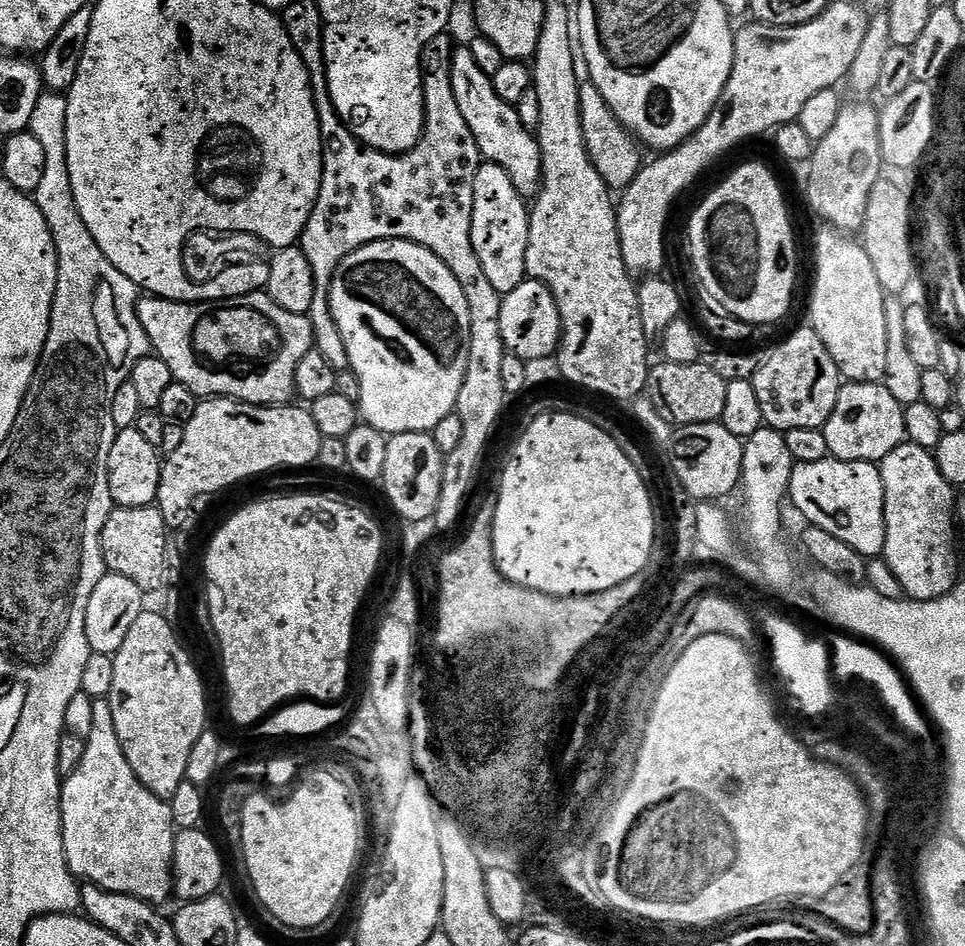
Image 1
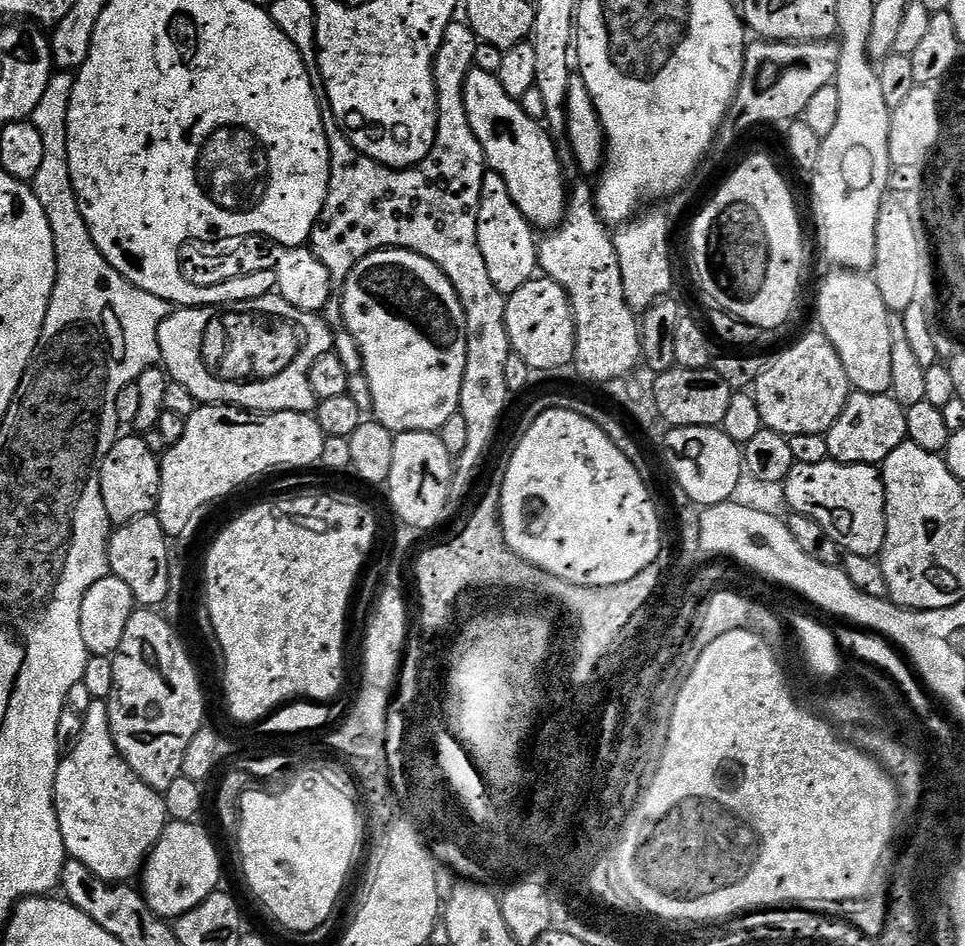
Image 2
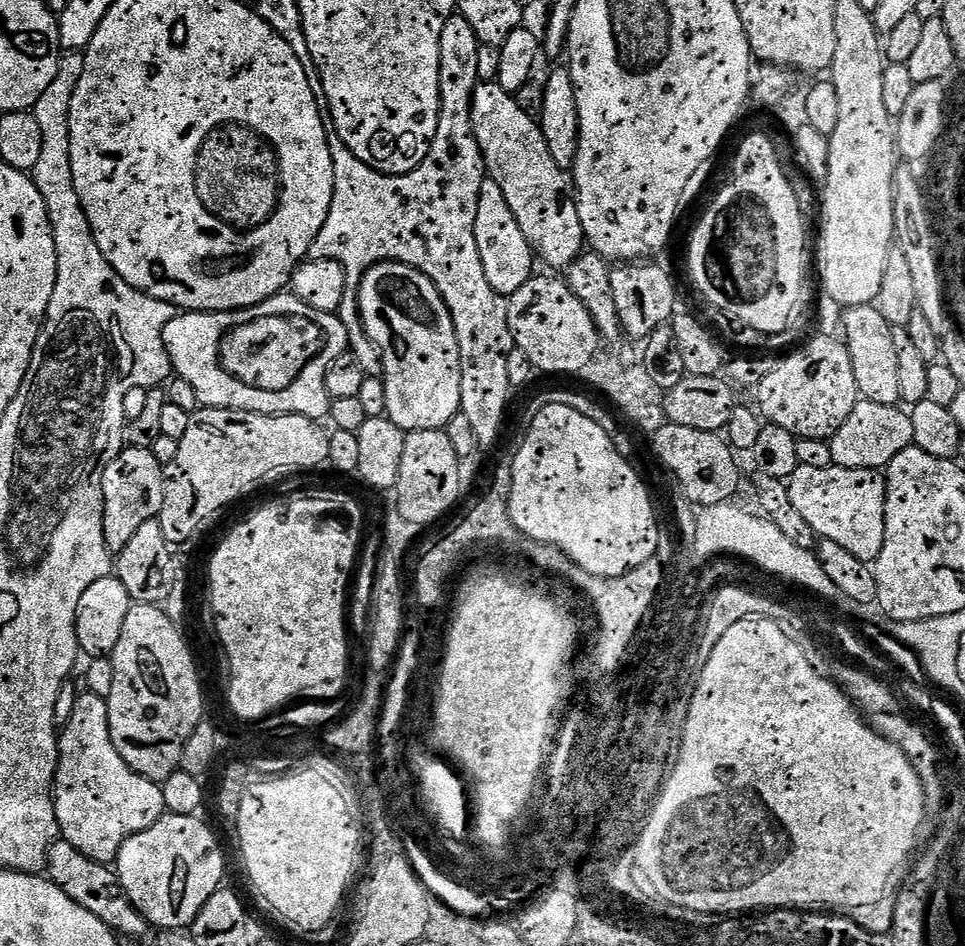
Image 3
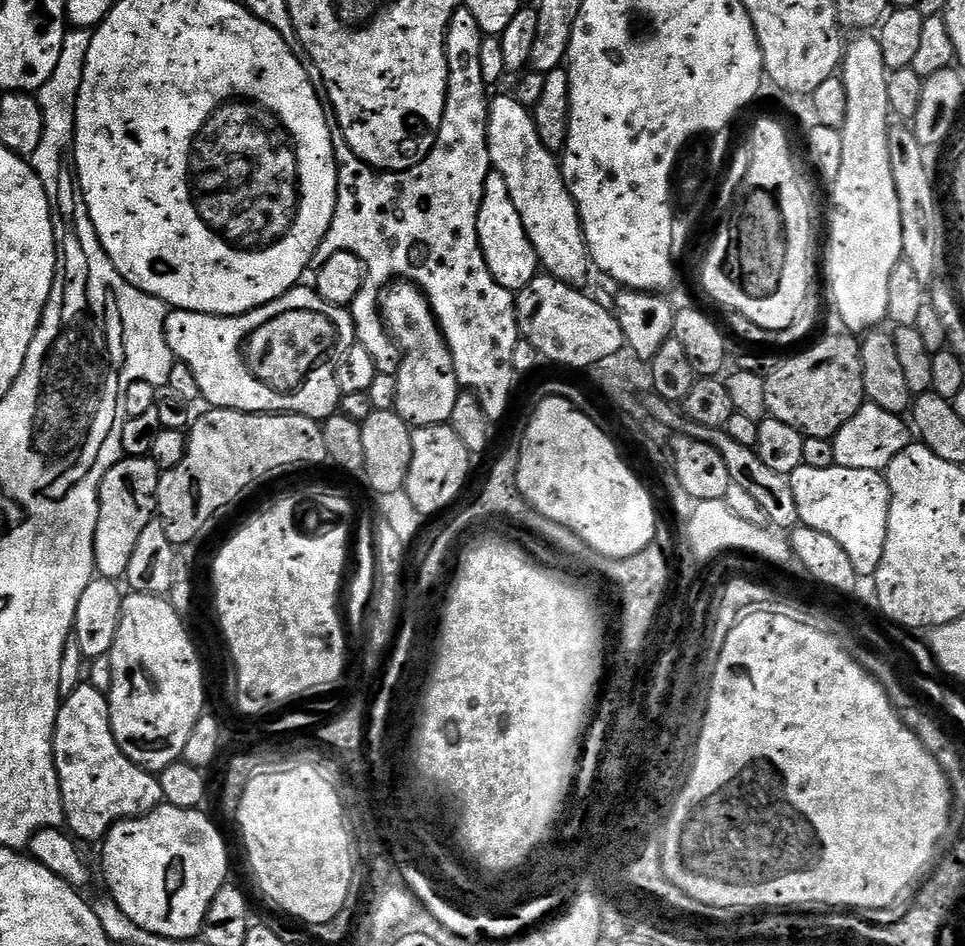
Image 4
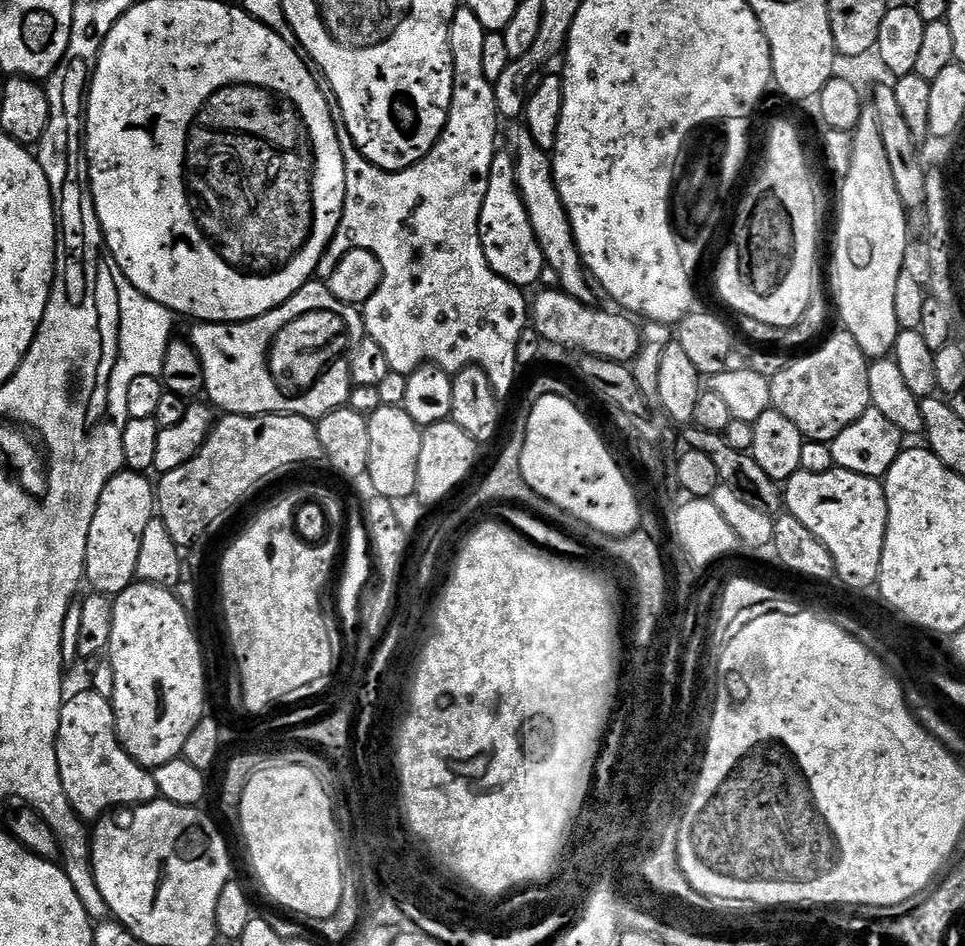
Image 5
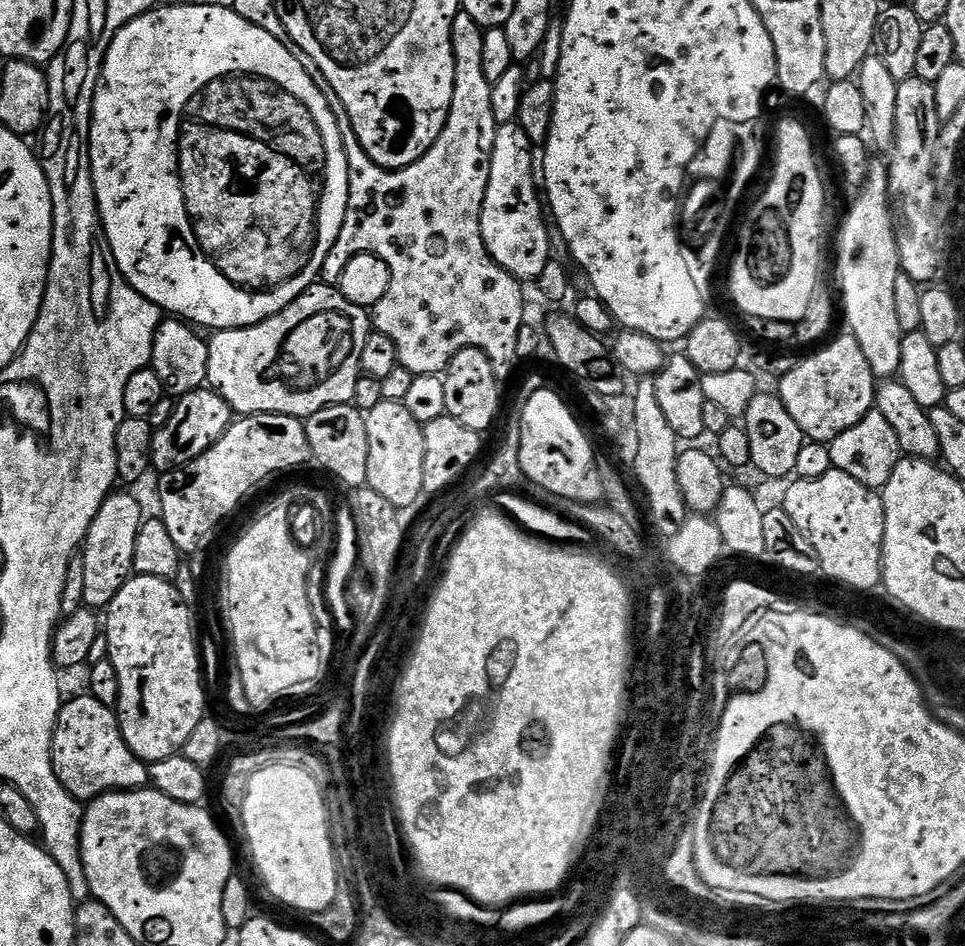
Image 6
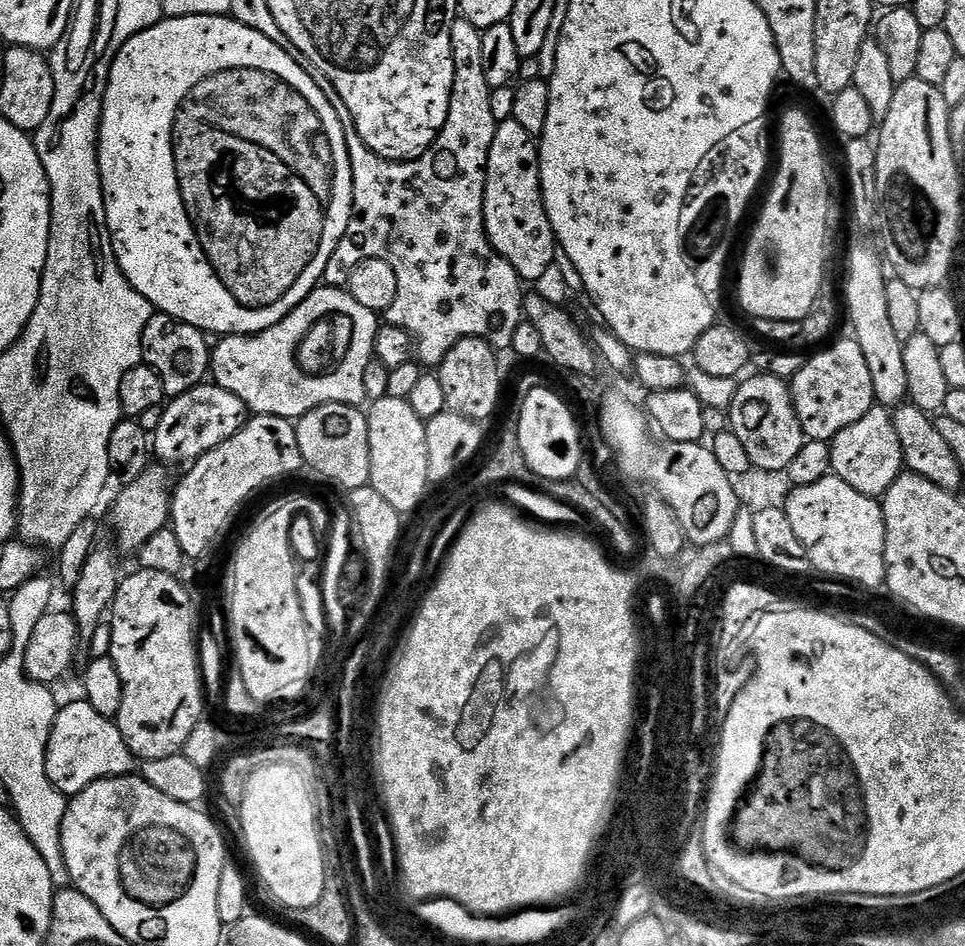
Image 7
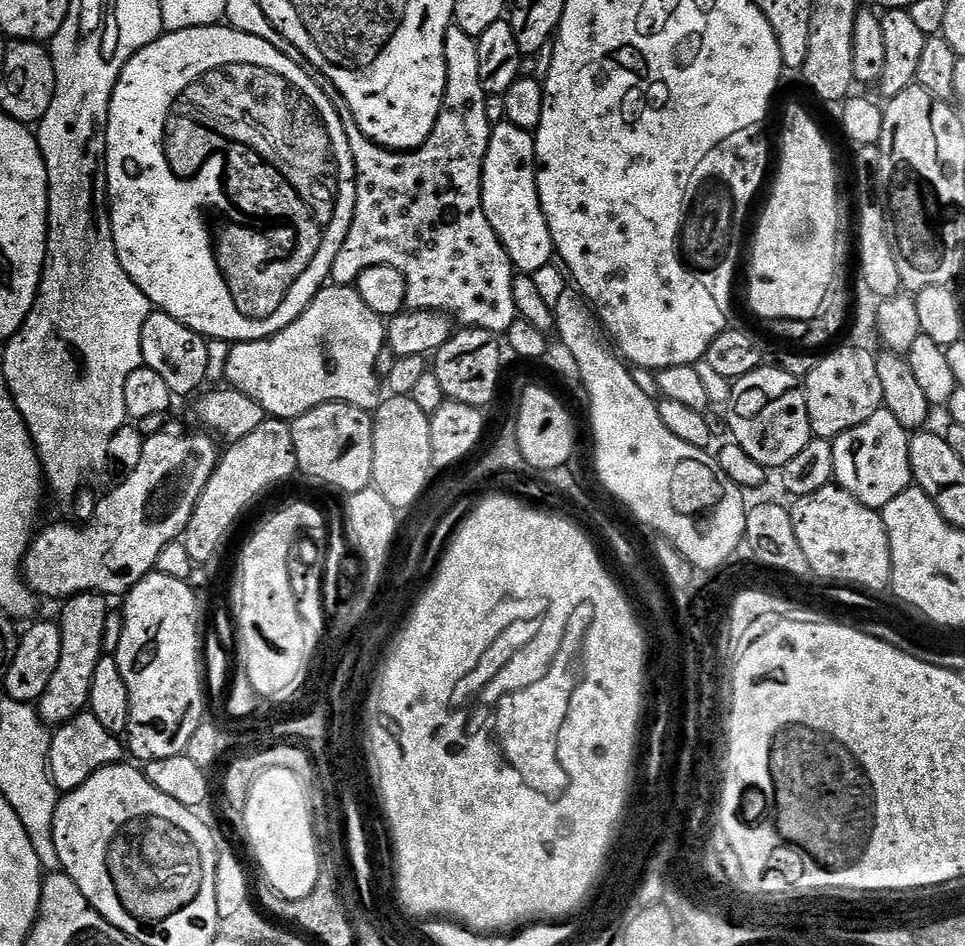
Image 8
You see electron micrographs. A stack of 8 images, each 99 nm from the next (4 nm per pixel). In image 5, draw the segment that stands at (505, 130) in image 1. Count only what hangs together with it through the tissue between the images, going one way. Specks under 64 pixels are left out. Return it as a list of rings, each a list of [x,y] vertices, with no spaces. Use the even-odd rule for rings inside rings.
[[[523,126],[509,128],[512,129],[508,132],[509,146],[507,147],[514,153],[518,190],[522,194],[522,202],[526,206],[530,226],[534,226],[534,238],[538,238],[538,246],[544,255],[544,263],[550,272],[560,279],[559,287],[569,296],[573,296],[575,300],[583,304],[595,305],[597,293],[586,275],[584,263],[580,261],[580,251],[574,242],[574,230],[570,226],[570,218],[562,206],[558,186],[552,177],[552,157],[537,146],[534,138],[530,138],[527,128]]]

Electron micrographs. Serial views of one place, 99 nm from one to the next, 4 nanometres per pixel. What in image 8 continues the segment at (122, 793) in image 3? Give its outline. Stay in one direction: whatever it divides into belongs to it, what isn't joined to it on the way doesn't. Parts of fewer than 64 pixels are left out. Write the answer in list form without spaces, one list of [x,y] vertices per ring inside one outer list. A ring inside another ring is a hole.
[[[85,710],[70,722],[59,725],[52,732],[52,745],[48,755],[48,771],[61,793],[72,792],[86,778],[111,764],[119,764],[125,759],[126,748],[121,737],[115,732],[106,730],[90,710]]]

